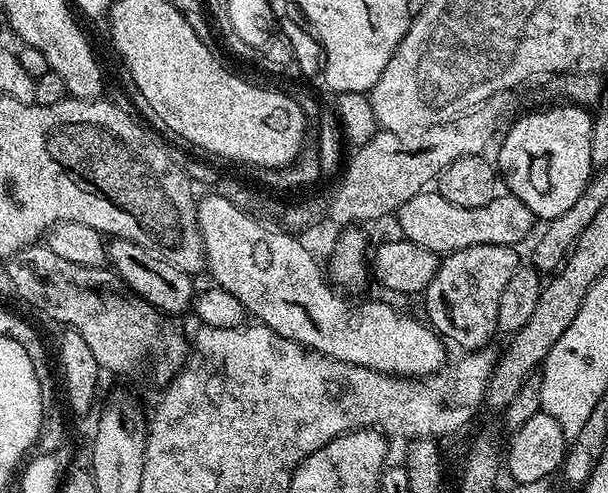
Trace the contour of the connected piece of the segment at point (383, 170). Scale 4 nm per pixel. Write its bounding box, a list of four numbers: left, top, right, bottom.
[329,91,514,225]

